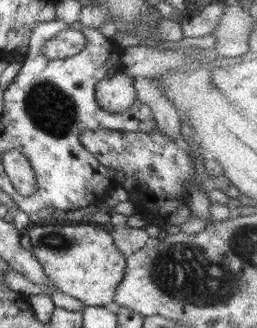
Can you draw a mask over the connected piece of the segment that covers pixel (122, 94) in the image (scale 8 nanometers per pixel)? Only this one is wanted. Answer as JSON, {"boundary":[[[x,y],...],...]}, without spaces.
{"boundary":[[[121,69],[99,81],[96,100],[101,109],[111,113],[127,111],[136,100],[134,78]]]}

